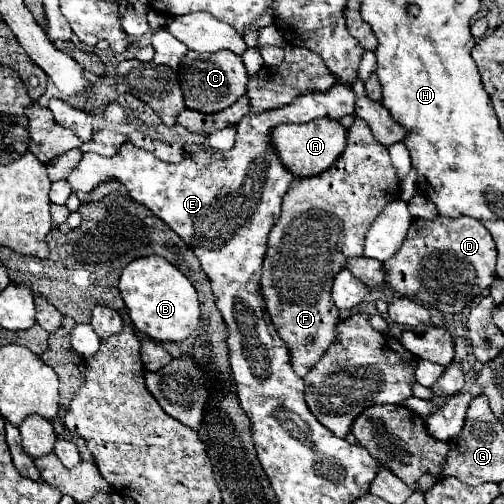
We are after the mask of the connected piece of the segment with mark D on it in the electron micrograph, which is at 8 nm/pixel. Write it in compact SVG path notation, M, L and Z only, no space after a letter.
M416 218L400 252L384 262L386 284L396 292L418 298L444 314L462 312L496 278L496 244L480 220L462 218Z

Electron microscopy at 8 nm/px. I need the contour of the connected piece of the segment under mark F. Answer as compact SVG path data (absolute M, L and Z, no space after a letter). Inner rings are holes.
M362 118L354 120L354 124L348 130L346 150L326 172L312 176L310 180L296 178L290 184L290 190L282 200L282 214L268 236L268 250L264 256L264 272L260 286L272 324L276 326L278 336L288 346L292 370L298 376L306 376L314 368L314 364L324 356L330 344L338 340L338 324L342 320L340 320L340 310L334 308L332 302L334 276L346 268L346 260L362 256L368 228L384 210L384 206L398 198L400 198L400 186L396 182L396 172L390 162L388 148L384 148L372 138L372 132Z

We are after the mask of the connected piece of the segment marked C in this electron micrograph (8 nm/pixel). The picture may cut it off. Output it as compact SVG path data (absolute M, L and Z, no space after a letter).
M188 50L188 54L180 62L178 74L184 92L184 104L190 110L198 110L198 112L220 112L232 106L246 92L246 84L248 84L248 74L242 64L242 58L226 50L212 54L200 54Z

